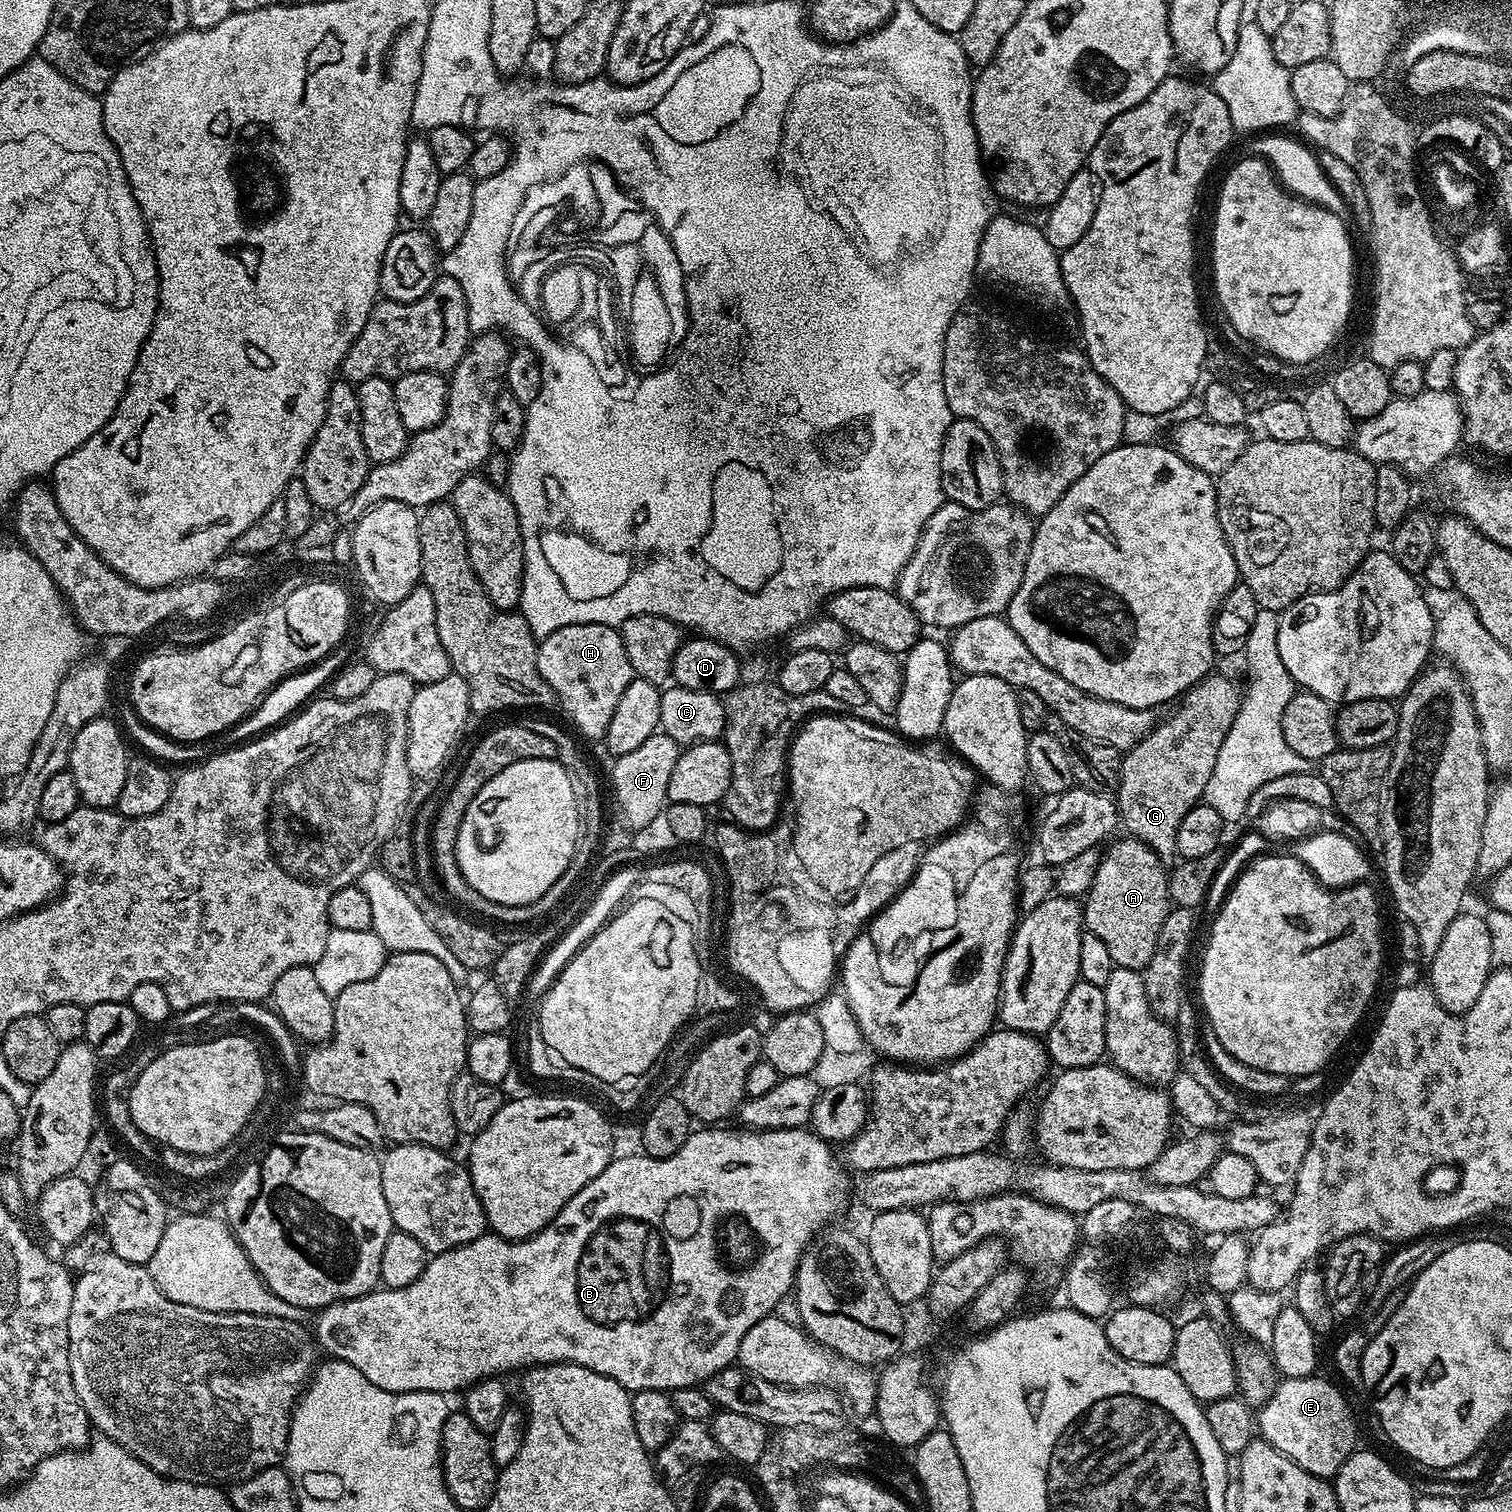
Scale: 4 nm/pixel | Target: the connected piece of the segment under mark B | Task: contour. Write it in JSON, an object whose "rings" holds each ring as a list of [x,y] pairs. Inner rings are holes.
{"rings":[[[704,1126],[699,1130],[689,1132],[684,1145],[673,1154],[661,1160],[655,1160],[652,1156],[640,1155],[636,1157],[618,1157],[613,1159],[612,1163],[606,1166],[606,1170],[602,1170],[602,1174],[598,1174],[598,1178],[594,1178],[586,1186],[582,1186],[582,1190],[578,1190],[578,1194],[574,1194],[574,1198],[570,1198],[570,1202],[566,1202],[566,1206],[562,1206],[562,1210],[554,1217],[553,1220],[545,1226],[536,1236],[531,1236],[528,1240],[504,1240],[495,1234],[485,1234],[479,1236],[474,1242],[464,1244],[460,1248],[452,1248],[449,1252],[441,1252],[433,1255],[428,1261],[428,1265],[422,1270],[422,1274],[414,1282],[410,1282],[410,1286],[405,1288],[386,1288],[381,1287],[379,1290],[367,1292],[364,1296],[359,1296],[353,1300],[339,1300],[337,1304],[330,1304],[327,1308],[319,1309],[316,1320],[316,1328],[314,1327],[314,1339],[321,1353],[327,1354],[333,1360],[344,1360],[348,1364],[354,1366],[354,1370],[362,1373],[367,1380],[374,1382],[374,1386],[378,1386],[387,1392],[439,1392],[441,1394],[449,1394],[448,1392],[459,1393],[461,1390],[467,1390],[478,1381],[485,1378],[496,1378],[500,1372],[512,1372],[515,1368],[519,1370],[527,1370],[533,1366],[542,1364],[577,1364],[578,1366],[586,1366],[590,1370],[594,1370],[598,1374],[608,1376],[614,1382],[618,1382],[624,1388],[628,1389],[629,1393],[635,1394],[644,1391],[645,1388],[652,1388],[656,1392],[668,1392],[678,1388],[694,1388],[703,1385],[704,1381],[710,1379],[714,1374],[718,1374],[718,1370],[729,1367],[736,1360],[736,1355],[740,1349],[742,1338],[746,1334],[746,1330],[750,1330],[750,1326],[754,1326],[754,1322],[758,1322],[762,1317],[777,1311],[776,1303],[783,1298],[784,1295],[791,1293],[794,1288],[794,1277],[796,1275],[796,1267],[800,1264],[800,1255],[808,1249],[809,1244],[815,1236],[819,1236],[825,1231],[826,1226],[833,1223],[832,1220],[844,1208],[844,1192],[849,1191],[850,1180],[848,1184],[849,1173],[846,1171],[845,1165],[836,1161],[836,1156],[832,1153],[833,1145],[829,1141],[823,1140],[821,1136],[817,1136],[811,1130],[804,1128],[779,1128],[778,1130],[739,1130],[735,1132],[732,1128],[724,1128],[728,1126]]]}

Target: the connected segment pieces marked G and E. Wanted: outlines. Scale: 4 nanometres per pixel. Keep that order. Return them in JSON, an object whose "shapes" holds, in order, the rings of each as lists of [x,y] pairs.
{"shapes":[[[[1209,674],[1199,684],[1189,688],[1179,697],[1180,709],[1161,719],[1142,742],[1138,742],[1129,752],[1123,753],[1120,761],[1120,784],[1116,787],[1114,801],[1119,809],[1119,823],[1125,828],[1129,837],[1141,840],[1160,855],[1160,859],[1168,862],[1176,856],[1176,839],[1178,826],[1195,804],[1201,803],[1206,790],[1206,782],[1214,774],[1214,762],[1218,762],[1218,750],[1222,750],[1222,742],[1226,742],[1226,734],[1230,734],[1230,726],[1234,726],[1234,718],[1240,709],[1242,692],[1228,676]]],[[[1320,1374],[1281,1379],[1268,1401],[1259,1405],[1258,1432],[1274,1450],[1286,1454],[1302,1470],[1325,1478],[1335,1477],[1357,1447],[1356,1424],[1343,1394]]]]}

